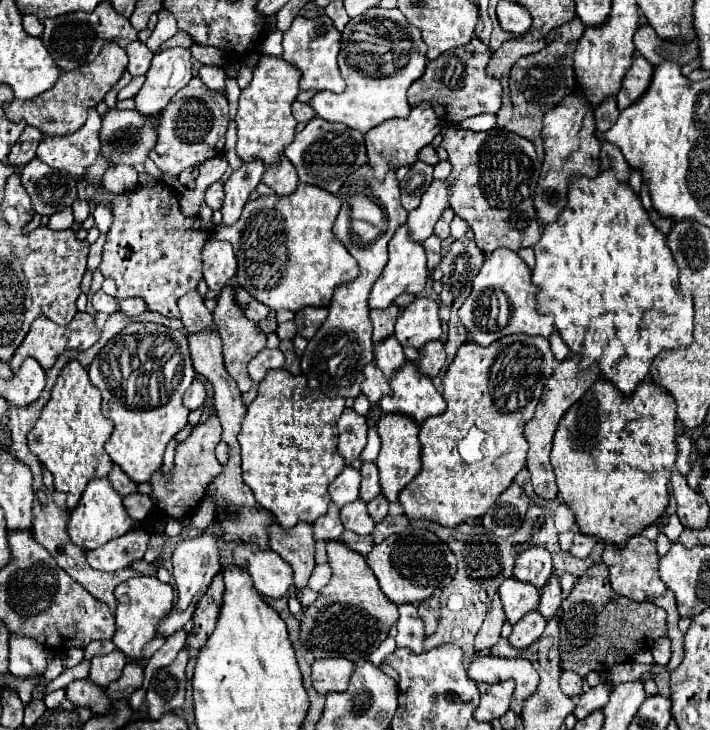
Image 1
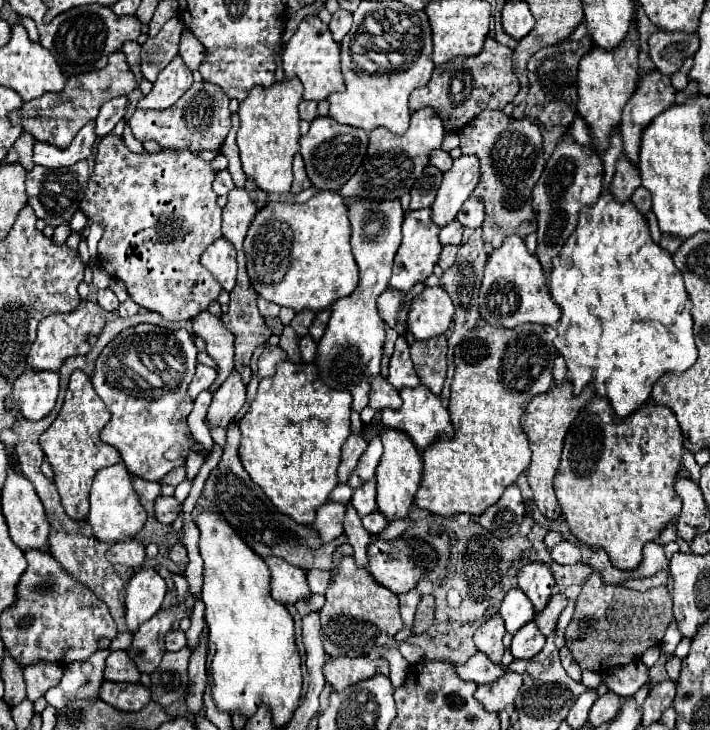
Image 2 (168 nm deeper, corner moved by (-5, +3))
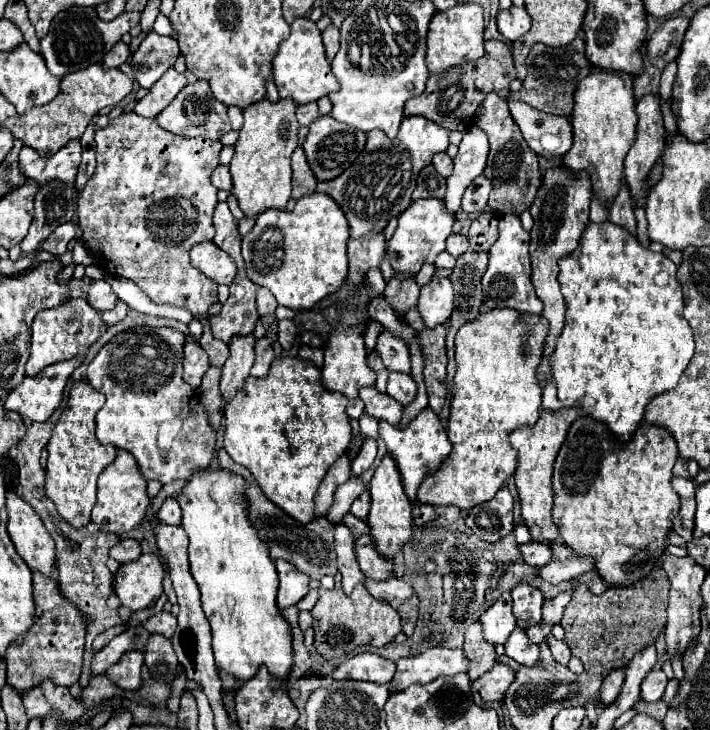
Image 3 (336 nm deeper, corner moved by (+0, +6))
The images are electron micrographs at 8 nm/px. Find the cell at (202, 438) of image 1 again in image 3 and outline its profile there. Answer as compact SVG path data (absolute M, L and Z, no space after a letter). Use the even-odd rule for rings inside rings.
M235 334L229 342L231 354L229 354L229 360L225 362L223 376L221 376L221 394L225 402L233 398L233 388L241 388L241 384L245 384L245 378L249 376L249 370L255 360L253 344L255 344L253 334L247 334L247 336Z

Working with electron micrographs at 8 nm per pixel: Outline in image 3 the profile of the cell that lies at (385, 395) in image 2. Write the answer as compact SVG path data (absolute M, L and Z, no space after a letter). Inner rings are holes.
M361 388L361 400L365 404L365 412L373 416L375 420L385 420L389 424L399 424L401 422L401 404L397 400L391 400L389 394L377 392L377 388Z

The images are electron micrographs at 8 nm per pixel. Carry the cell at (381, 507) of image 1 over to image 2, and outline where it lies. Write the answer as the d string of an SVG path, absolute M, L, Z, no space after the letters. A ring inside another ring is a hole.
M372 511L370 515L362 517L362 525L364 525L372 535L376 535L376 533L380 533L380 531L386 527L386 515L382 515L380 511Z

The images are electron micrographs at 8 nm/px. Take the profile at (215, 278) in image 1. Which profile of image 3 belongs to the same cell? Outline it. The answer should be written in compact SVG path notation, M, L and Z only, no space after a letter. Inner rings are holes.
M213 242L195 244L189 252L191 264L217 284L231 284L235 278L235 262Z

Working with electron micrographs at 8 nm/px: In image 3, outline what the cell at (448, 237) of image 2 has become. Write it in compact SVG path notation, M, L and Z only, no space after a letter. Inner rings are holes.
M453 234L453 236L449 236L449 240L447 240L447 252L449 252L451 256L459 258L461 254L467 252L467 248L469 248L467 236L463 236L463 234Z

